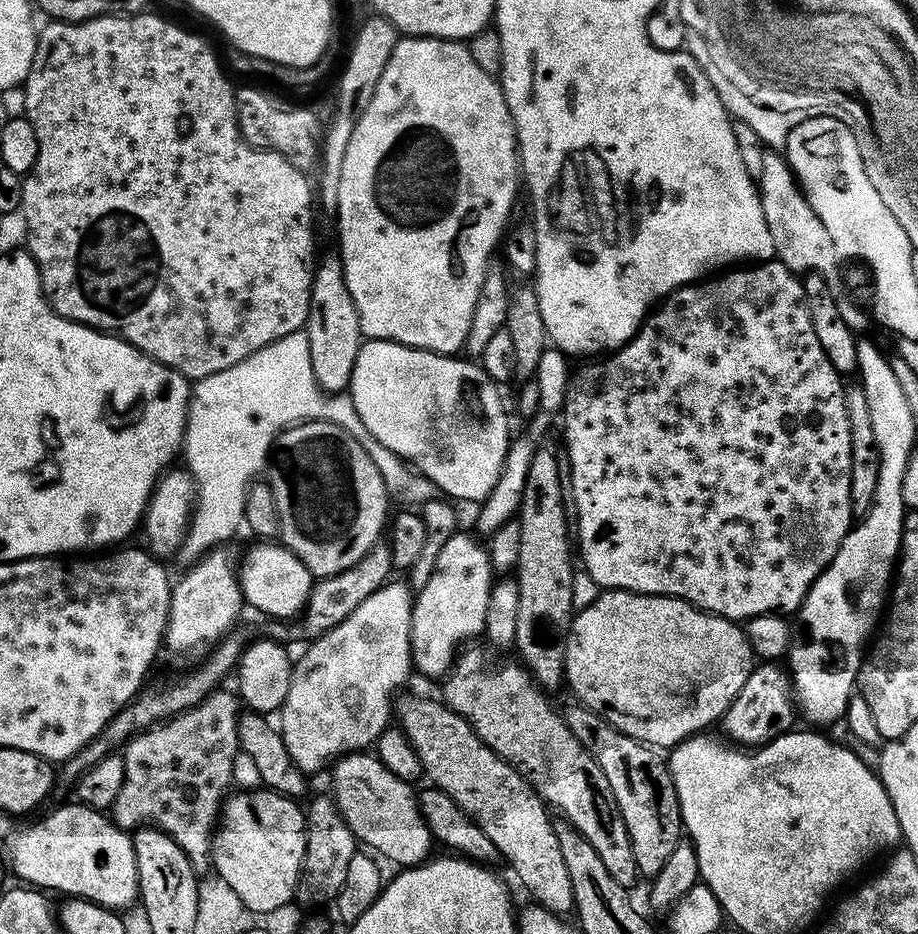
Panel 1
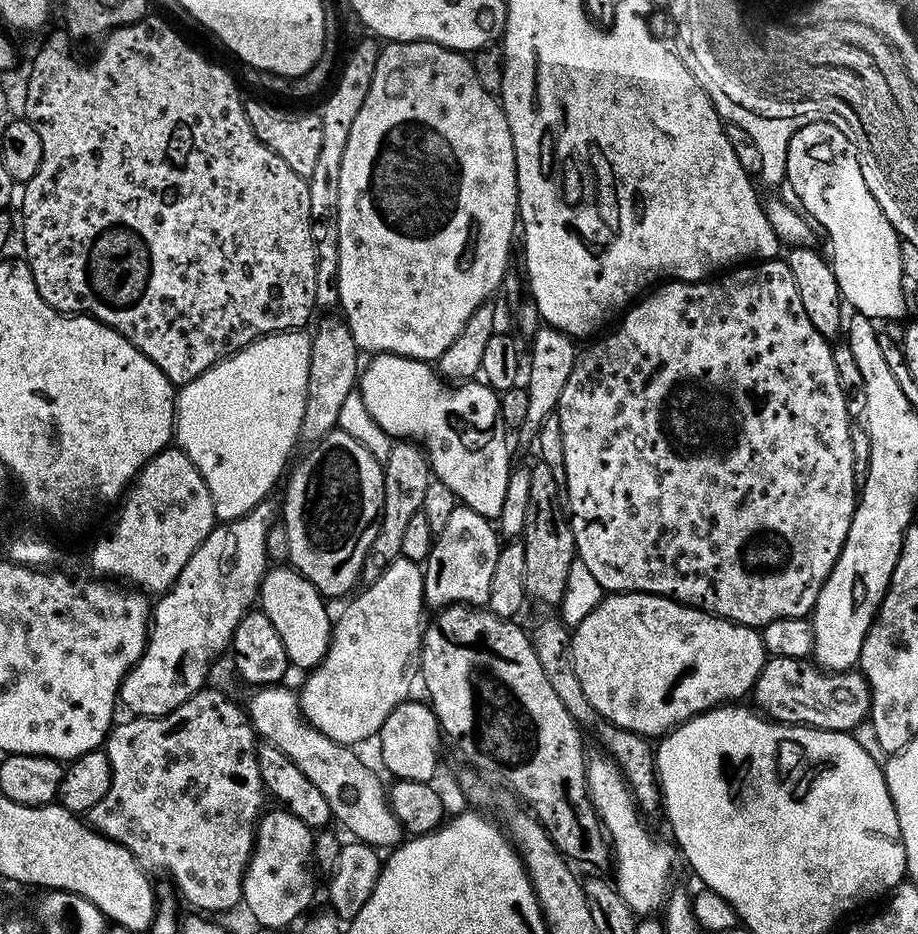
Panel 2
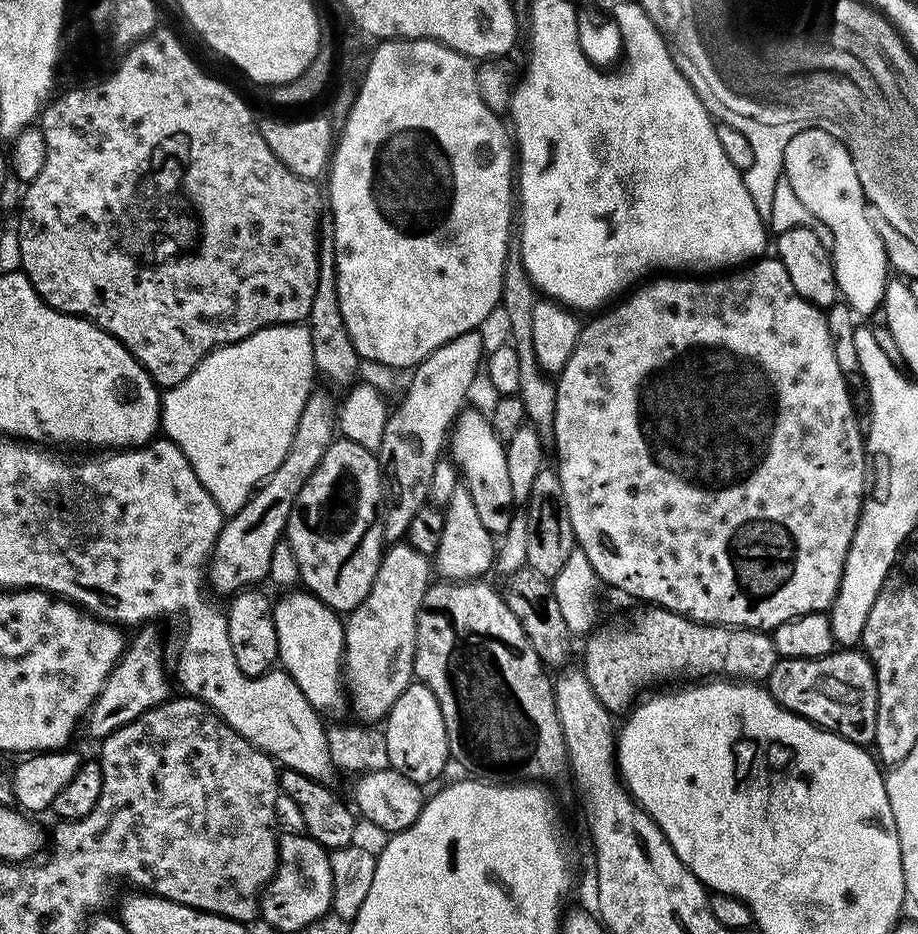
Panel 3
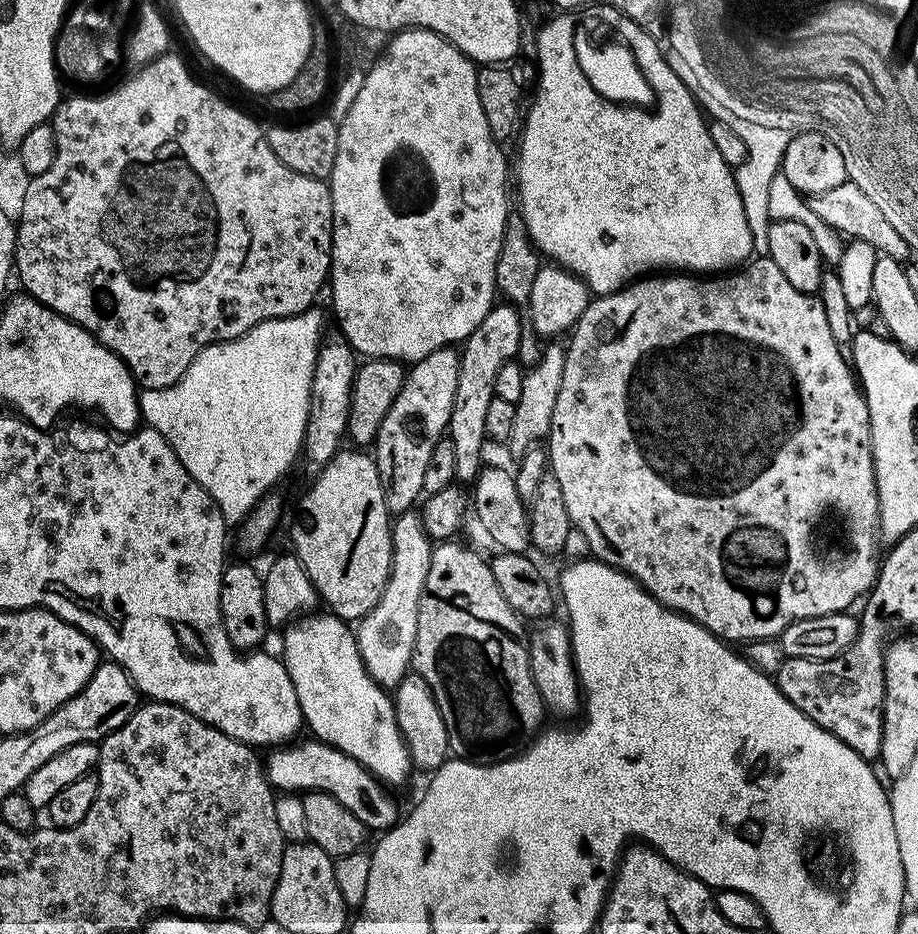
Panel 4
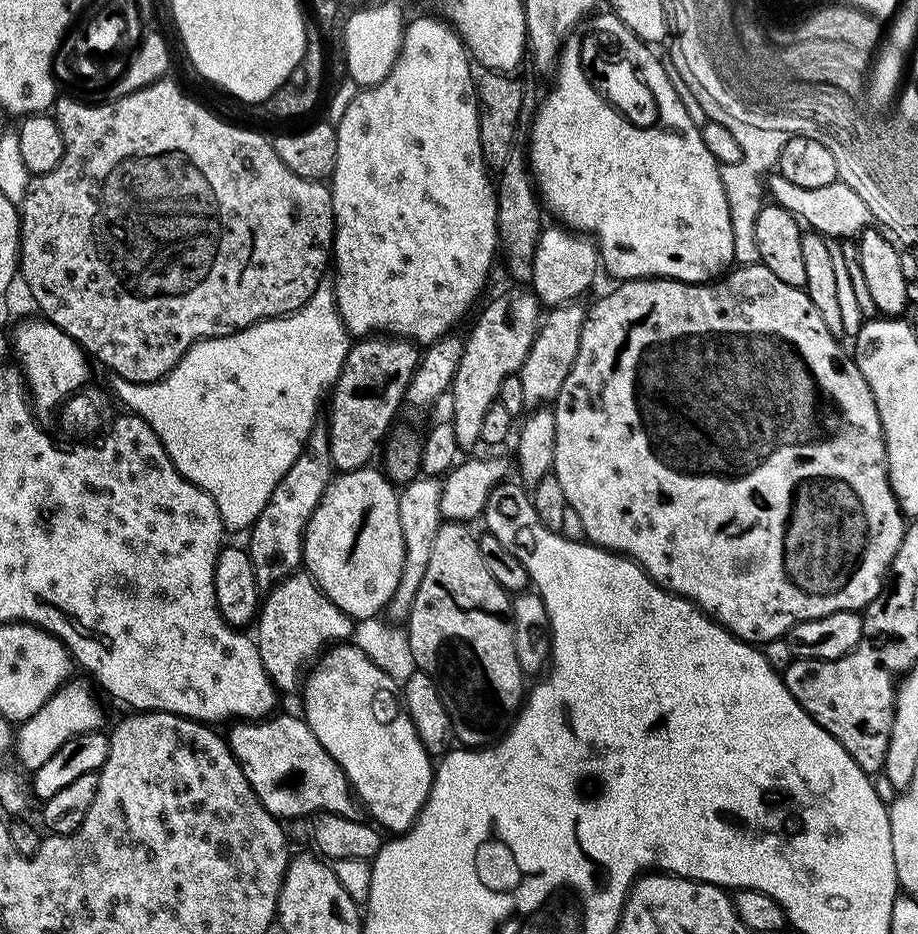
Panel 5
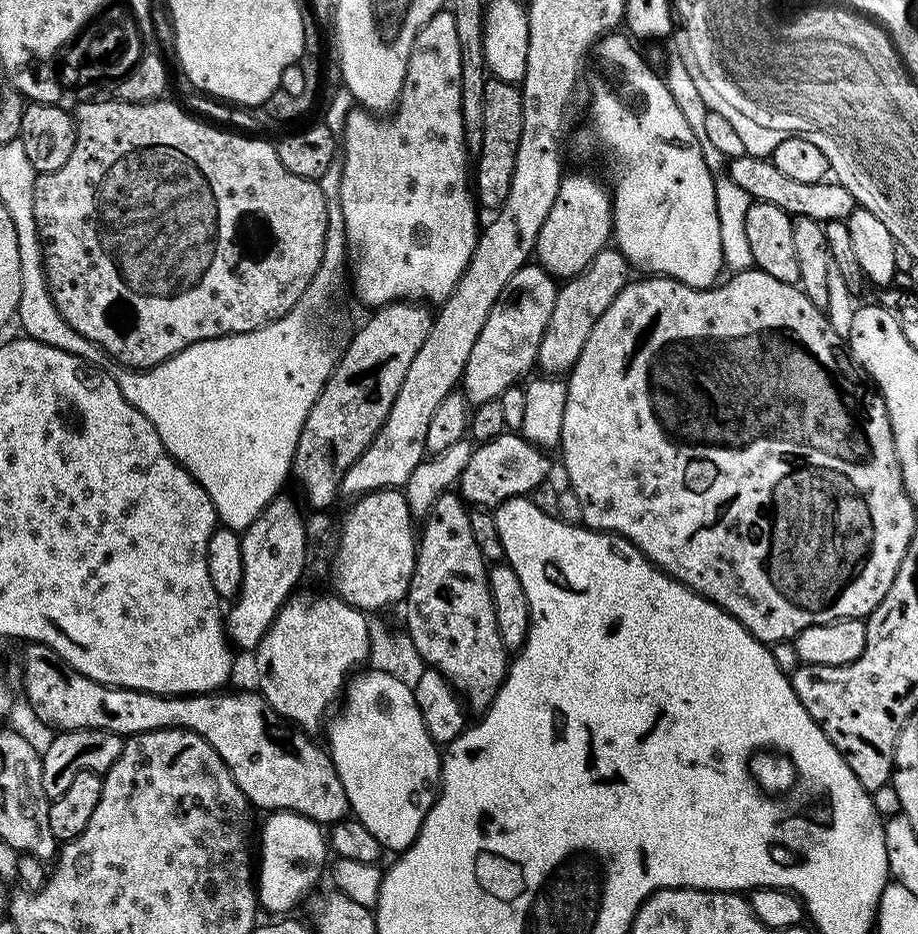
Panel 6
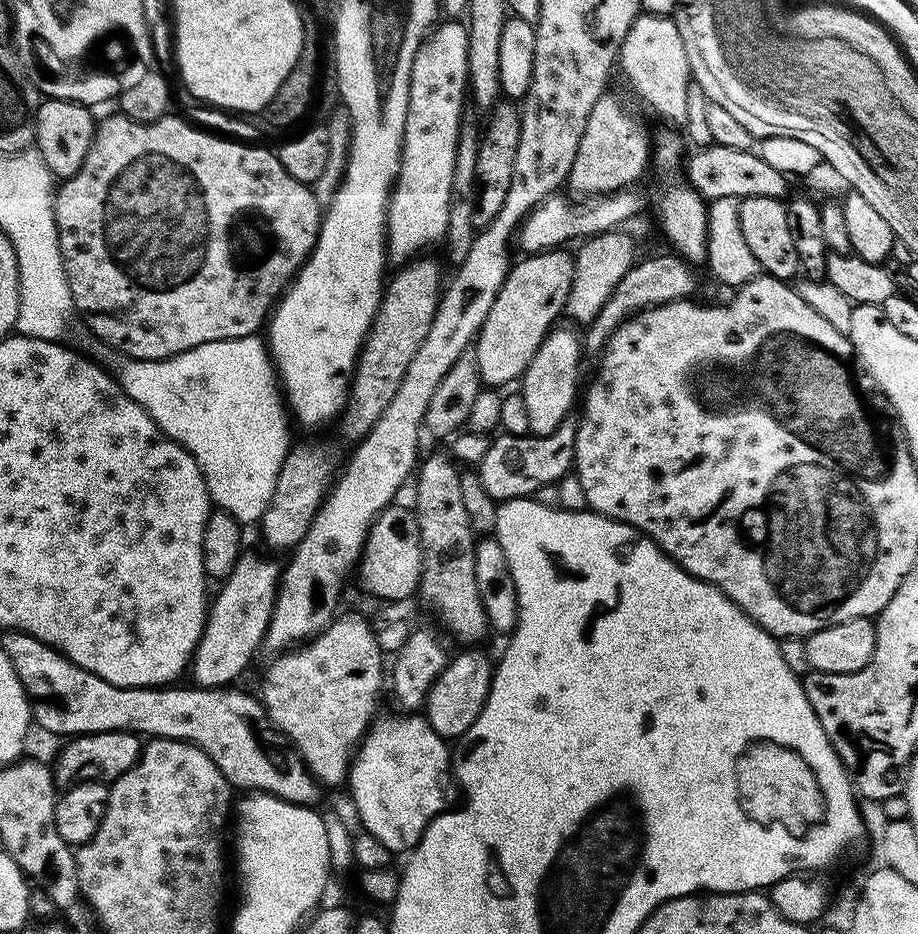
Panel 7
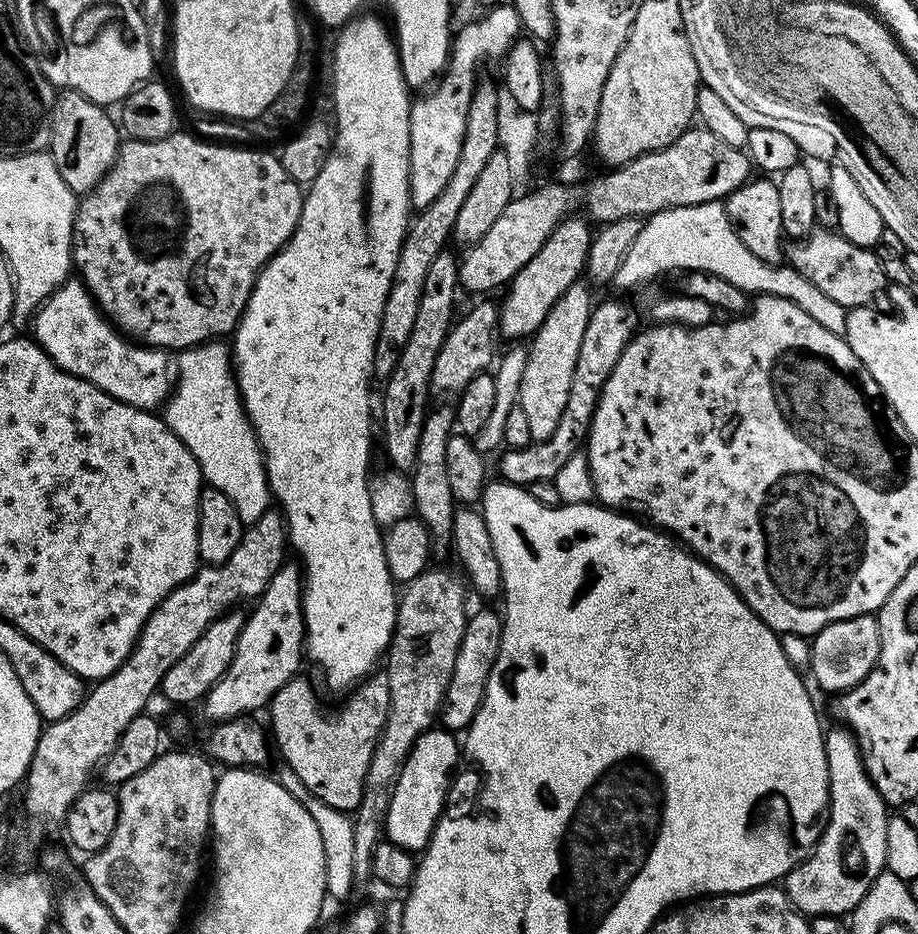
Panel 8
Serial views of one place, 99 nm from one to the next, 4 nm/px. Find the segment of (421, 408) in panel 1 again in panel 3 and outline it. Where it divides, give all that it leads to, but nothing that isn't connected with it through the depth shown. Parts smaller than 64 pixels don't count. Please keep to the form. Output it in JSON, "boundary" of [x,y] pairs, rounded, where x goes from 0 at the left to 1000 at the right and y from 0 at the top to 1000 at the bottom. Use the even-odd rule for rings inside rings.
{"boundary":[[[507,439],[497,446],[490,464],[490,491],[497,498],[503,516],[512,525],[512,533],[516,533],[521,555],[525,555],[525,563],[529,563],[529,567],[537,572],[552,571],[559,564],[560,536],[556,529],[556,511],[551,504],[549,478],[550,472],[538,465],[535,449],[528,442],[526,445],[523,441]]]}

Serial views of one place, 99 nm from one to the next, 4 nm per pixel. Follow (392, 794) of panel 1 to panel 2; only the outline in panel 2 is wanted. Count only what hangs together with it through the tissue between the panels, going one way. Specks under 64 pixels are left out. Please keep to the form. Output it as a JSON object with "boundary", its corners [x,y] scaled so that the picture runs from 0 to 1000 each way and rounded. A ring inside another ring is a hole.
{"boundary":[[[280,736],[276,740],[279,742],[271,747],[270,754],[268,753],[270,770],[273,771],[275,779],[278,782],[280,789],[284,793],[296,797],[303,803],[307,803],[307,807],[312,807],[312,812],[316,812],[316,816],[320,816],[320,820],[325,820],[325,824],[329,824],[329,829],[333,829],[333,833],[338,833],[338,837],[342,837],[342,842],[346,842],[346,846],[351,846],[355,859],[359,859],[359,867],[365,881],[367,883],[370,881],[383,894],[380,896],[387,897],[393,904],[403,904],[411,910],[423,910],[435,905],[438,899],[438,888],[434,876],[427,869],[427,864],[423,861],[420,839],[417,839],[383,806],[387,804],[382,800],[365,797],[363,792],[355,790],[355,786],[351,786],[344,779],[339,779],[334,771],[327,766],[327,752],[324,742],[319,738],[317,741],[316,738],[309,736]]]}

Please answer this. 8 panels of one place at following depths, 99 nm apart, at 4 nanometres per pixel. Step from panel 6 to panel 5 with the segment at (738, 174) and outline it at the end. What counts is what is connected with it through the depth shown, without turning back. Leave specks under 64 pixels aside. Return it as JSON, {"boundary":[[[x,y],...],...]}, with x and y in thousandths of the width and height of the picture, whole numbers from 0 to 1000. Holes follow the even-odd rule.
{"boundary":[[[841,186],[836,190],[834,206],[849,223],[855,223],[861,230],[879,241],[883,247],[893,248],[903,255],[936,254],[937,249],[942,247],[952,236],[948,221],[943,221],[939,208],[935,208],[935,203],[930,203],[927,196],[919,194],[918,197],[918,192],[915,191],[900,199],[883,201],[869,199],[855,188]]]}

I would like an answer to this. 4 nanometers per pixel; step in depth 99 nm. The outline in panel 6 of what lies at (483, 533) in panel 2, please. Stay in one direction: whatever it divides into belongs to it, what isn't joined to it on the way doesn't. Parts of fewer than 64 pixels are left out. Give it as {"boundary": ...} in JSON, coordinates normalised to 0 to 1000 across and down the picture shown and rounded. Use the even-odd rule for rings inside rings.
{"boundary":[[[584,281],[572,283],[551,302],[529,340],[529,349],[525,349],[525,358],[521,358],[521,366],[516,366],[516,375],[512,375],[512,383],[508,383],[503,419],[511,434],[544,428],[551,416],[563,414],[576,401],[574,398],[584,394],[586,370],[603,333],[607,307],[607,301]]]}

